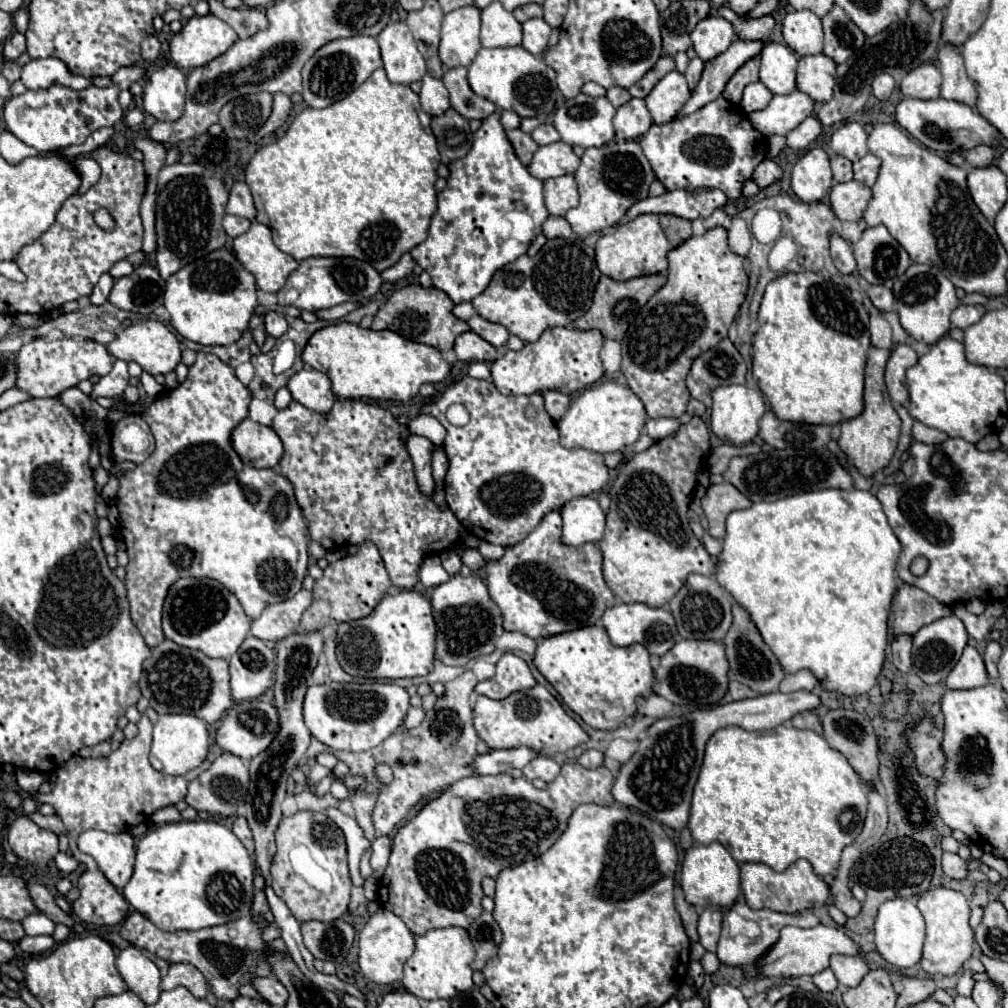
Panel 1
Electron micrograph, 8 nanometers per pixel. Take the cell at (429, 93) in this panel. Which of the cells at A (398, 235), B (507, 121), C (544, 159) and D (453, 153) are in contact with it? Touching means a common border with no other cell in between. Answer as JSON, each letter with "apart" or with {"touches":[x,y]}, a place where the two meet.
{"A":{"touches":[421,107]},"B":"apart","C":"apart","D":{"touches":[442,113]}}

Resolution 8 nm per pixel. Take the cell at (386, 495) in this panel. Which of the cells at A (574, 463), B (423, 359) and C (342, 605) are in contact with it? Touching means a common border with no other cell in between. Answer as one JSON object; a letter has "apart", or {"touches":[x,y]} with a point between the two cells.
{"A":{"touches":[457,518]},"B":{"touches":[359,398]},"C":{"touches":[381,559]}}

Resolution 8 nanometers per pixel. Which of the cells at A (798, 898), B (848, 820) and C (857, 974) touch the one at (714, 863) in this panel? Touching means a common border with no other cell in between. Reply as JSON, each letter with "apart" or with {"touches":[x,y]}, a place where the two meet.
{"A":{"touches":[740,880]},"B":{"touches":[723,845]},"C":"apart"}

